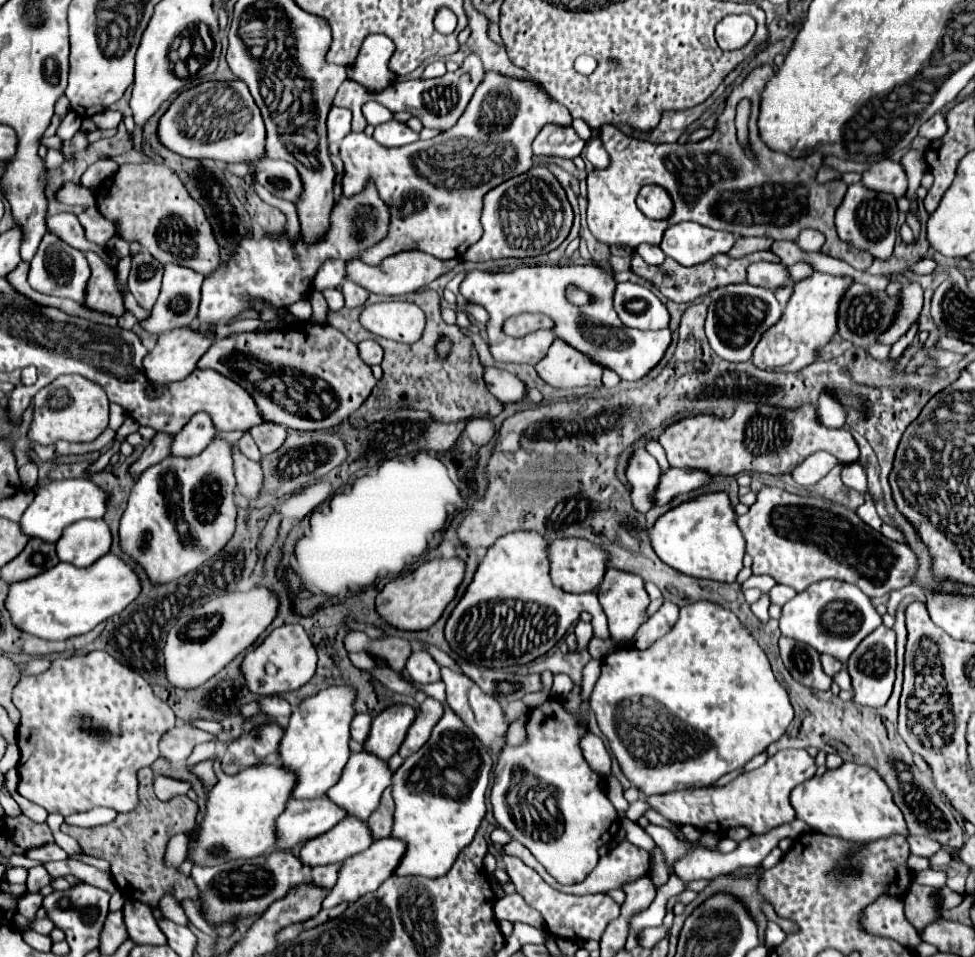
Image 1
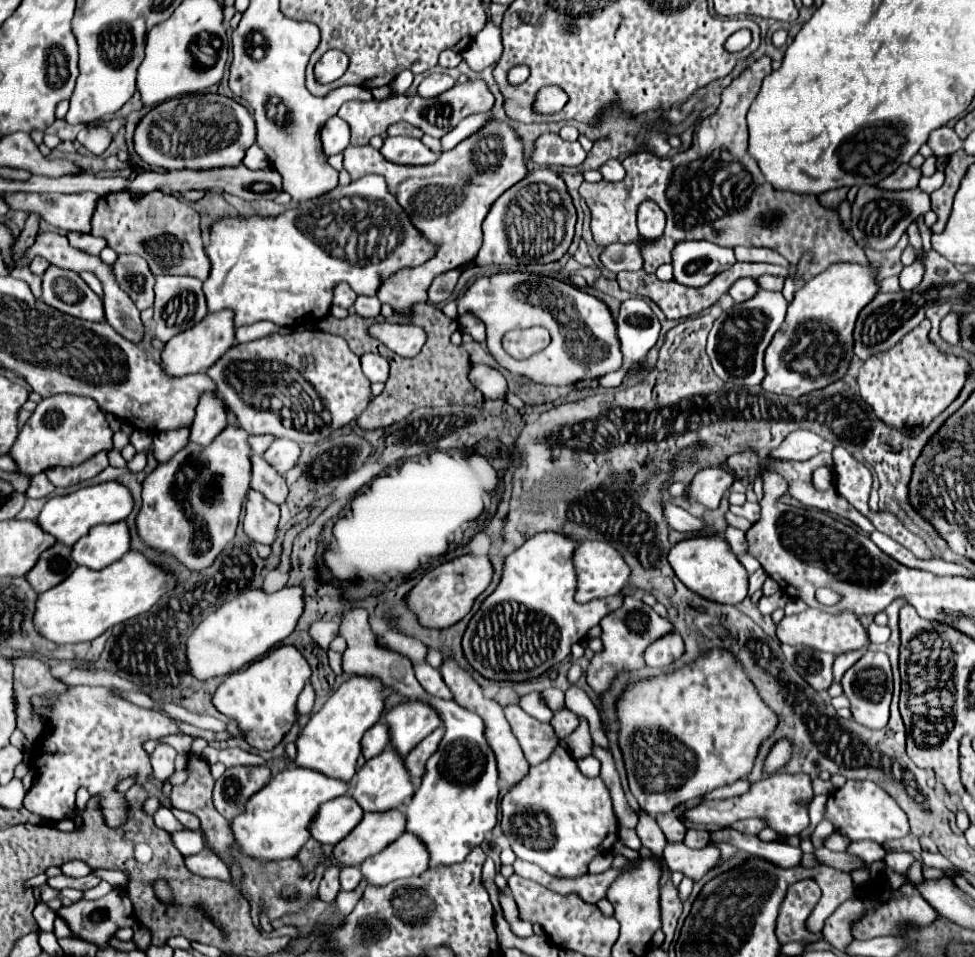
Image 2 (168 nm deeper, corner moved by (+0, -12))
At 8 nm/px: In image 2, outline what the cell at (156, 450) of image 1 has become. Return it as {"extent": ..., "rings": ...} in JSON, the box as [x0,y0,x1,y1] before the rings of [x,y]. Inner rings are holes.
{"extent":[153,427,189,463],"rings":[[[179,427],[177,431],[163,431],[155,433],[153,437],[153,453],[159,463],[171,459],[181,447],[189,443],[189,427]]]}

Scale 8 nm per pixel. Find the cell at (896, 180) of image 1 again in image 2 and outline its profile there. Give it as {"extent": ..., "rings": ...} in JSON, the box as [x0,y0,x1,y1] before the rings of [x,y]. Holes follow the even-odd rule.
{"extent":[879,163,921,189],"rings":[[[907,163],[907,165],[901,165],[887,179],[883,179],[879,183],[879,187],[885,187],[885,189],[915,189],[919,179],[921,179],[921,169],[915,169]]]}

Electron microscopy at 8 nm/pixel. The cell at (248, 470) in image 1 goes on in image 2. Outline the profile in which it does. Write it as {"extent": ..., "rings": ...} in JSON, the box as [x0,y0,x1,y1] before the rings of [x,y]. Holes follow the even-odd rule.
{"extent":[245,491,279,545],"rings":[[[249,491],[245,505],[245,533],[263,545],[273,545],[277,539],[279,507],[267,501],[261,493]]]}

